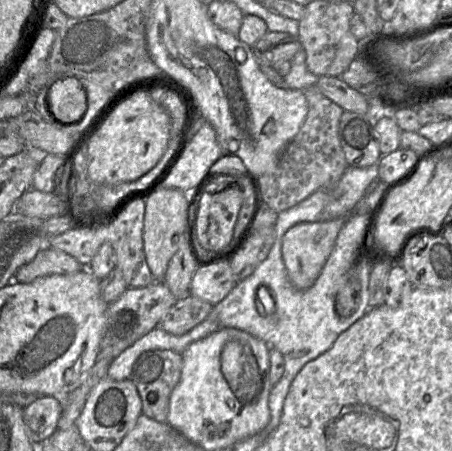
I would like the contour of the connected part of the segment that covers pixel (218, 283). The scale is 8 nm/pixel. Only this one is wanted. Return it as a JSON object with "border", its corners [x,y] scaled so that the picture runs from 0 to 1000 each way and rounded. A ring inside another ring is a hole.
{"border":[[[509,579],[438,590],[420,627],[420,652],[471,678],[491,667],[522,632]]]}

